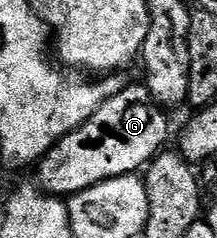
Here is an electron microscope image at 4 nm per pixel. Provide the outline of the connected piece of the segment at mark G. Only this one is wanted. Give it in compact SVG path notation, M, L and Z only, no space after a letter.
M126 83L114 96L107 98L87 122L67 134L36 165L36 183L42 192L68 198L78 196L99 182L140 173L169 140L166 109L155 102L144 83Z

